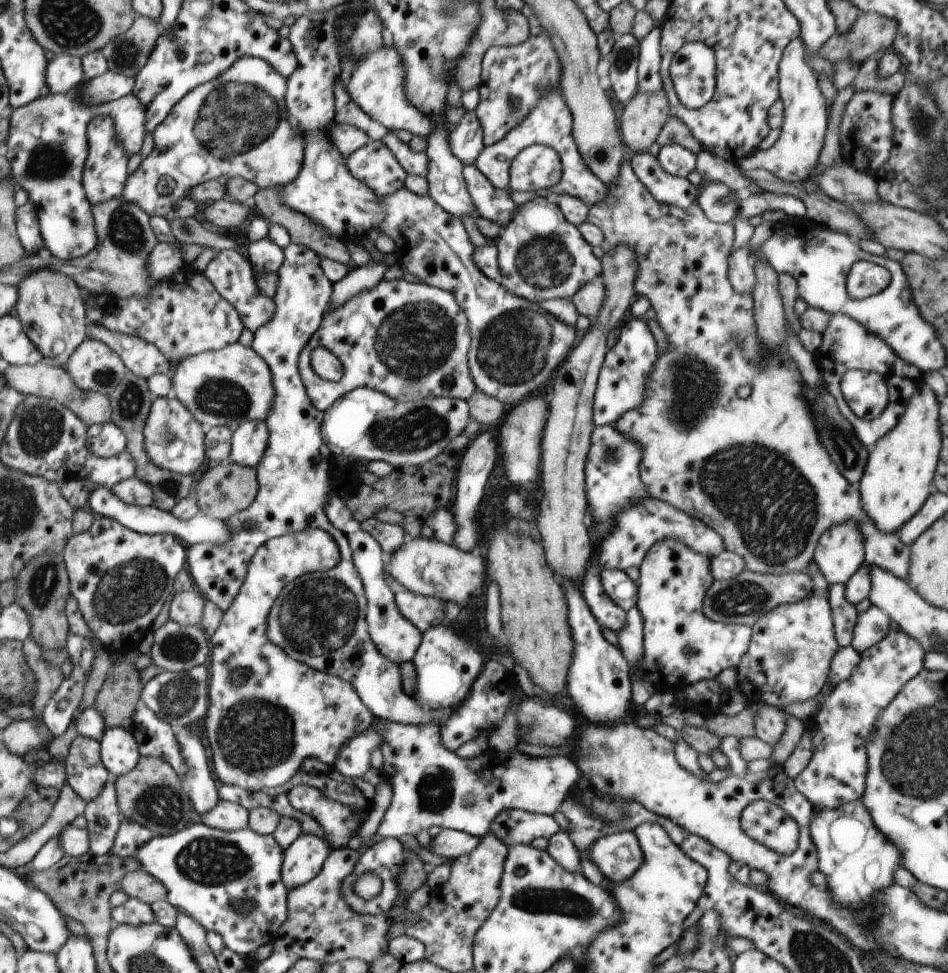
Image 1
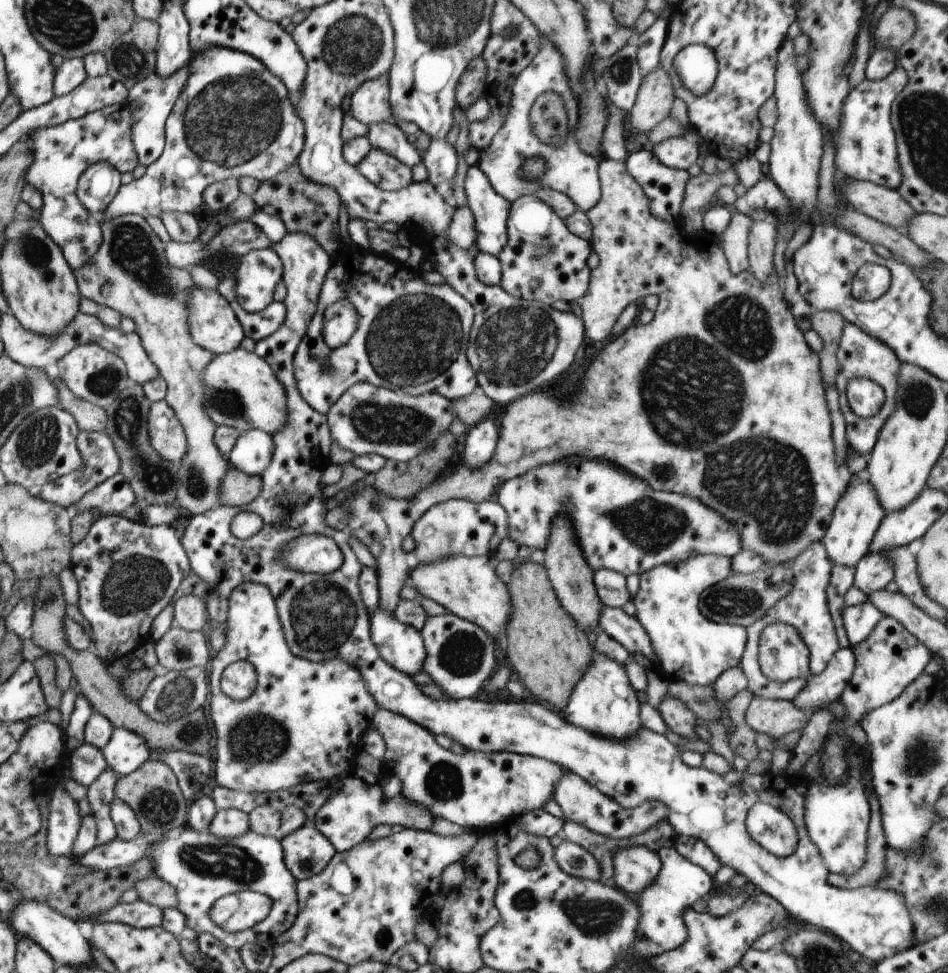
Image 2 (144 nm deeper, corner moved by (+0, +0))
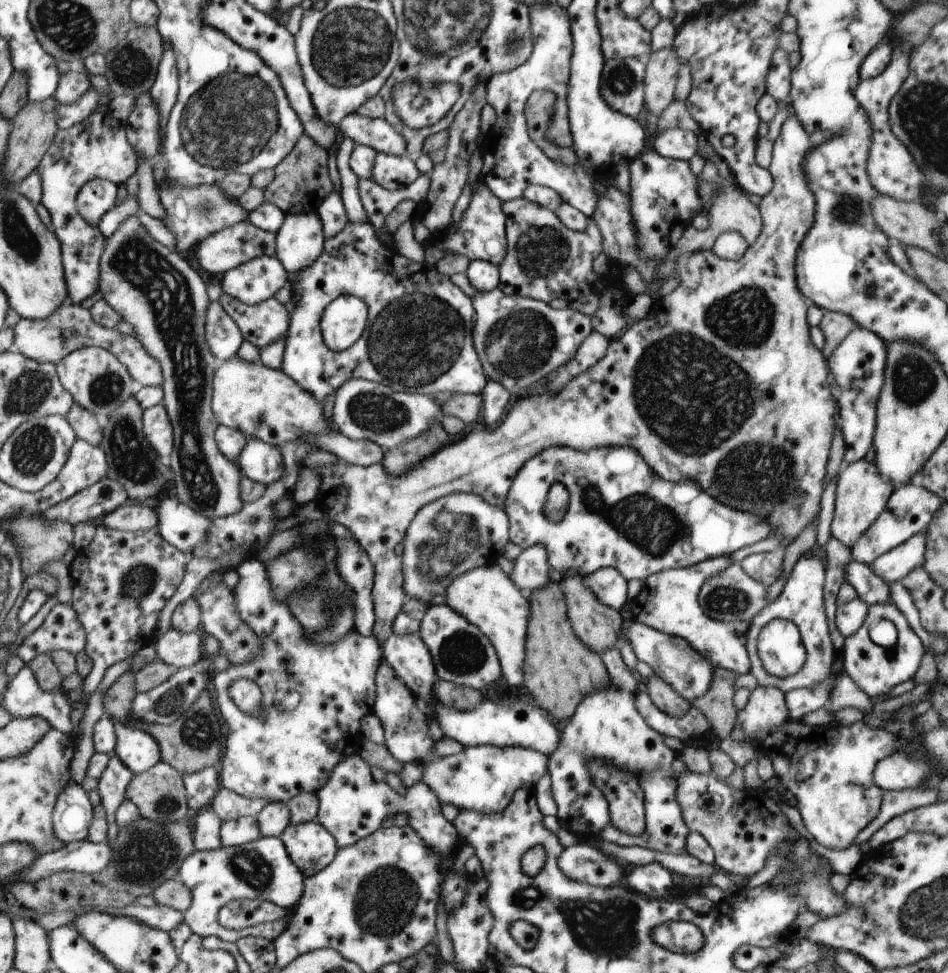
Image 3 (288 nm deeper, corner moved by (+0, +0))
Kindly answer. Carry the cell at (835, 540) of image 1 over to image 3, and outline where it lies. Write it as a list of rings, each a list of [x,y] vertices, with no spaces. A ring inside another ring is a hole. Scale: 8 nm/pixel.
[[[857,460],[855,464],[843,464],[839,480],[837,480],[837,492],[835,492],[831,538],[839,540],[845,548],[851,550],[863,538],[863,534],[871,528],[871,524],[883,514],[893,490],[895,488],[889,484],[889,480],[885,480],[877,472],[875,464],[869,464],[865,460]]]

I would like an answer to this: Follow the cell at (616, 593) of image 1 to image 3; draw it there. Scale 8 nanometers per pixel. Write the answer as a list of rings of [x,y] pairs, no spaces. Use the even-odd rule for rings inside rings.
[[[613,568],[595,570],[593,574],[585,576],[585,584],[591,588],[599,602],[615,608],[617,612],[627,604],[627,580]]]

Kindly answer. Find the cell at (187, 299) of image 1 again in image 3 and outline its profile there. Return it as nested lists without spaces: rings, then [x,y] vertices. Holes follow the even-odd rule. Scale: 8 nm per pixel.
[[[209,302],[205,308],[205,340],[217,362],[231,360],[243,344],[241,330],[219,302]]]

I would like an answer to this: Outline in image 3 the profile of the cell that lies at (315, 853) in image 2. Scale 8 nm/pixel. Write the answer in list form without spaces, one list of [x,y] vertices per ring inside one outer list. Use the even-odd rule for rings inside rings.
[[[317,820],[299,826],[287,826],[279,840],[303,878],[315,876],[319,870],[327,868],[339,850],[335,838]]]

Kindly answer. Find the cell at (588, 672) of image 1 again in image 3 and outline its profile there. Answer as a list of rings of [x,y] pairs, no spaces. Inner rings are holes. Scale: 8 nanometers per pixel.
[[[609,680],[609,684],[603,690],[593,690],[591,694],[587,694],[575,708],[573,716],[561,724],[561,744],[555,750],[555,754],[551,754],[549,758],[549,766],[547,766],[547,774],[551,778],[551,796],[557,804],[557,814],[555,818],[559,820],[561,828],[569,830],[571,834],[579,836],[581,840],[589,840],[589,838],[597,838],[601,842],[609,842],[609,844],[617,844],[621,848],[645,848],[645,850],[655,850],[661,854],[685,854],[685,838],[689,834],[689,828],[685,826],[683,818],[681,818],[681,810],[675,798],[675,780],[673,776],[681,774],[685,770],[683,762],[679,762],[679,754],[675,754],[673,750],[669,750],[663,744],[663,736],[657,734],[655,730],[651,730],[643,716],[639,716],[637,706],[635,706],[635,694],[637,692],[629,692],[623,690],[619,686],[615,686],[615,682]],[[585,758],[595,758],[597,762],[603,764],[613,764],[619,766],[623,770],[629,772],[637,772],[643,778],[643,806],[641,806],[641,830],[639,834],[631,834],[627,830],[619,830],[615,828],[615,824],[611,822],[611,814],[609,814],[609,804],[603,796],[603,792],[599,792],[599,788],[589,780],[589,772],[585,766]]]

